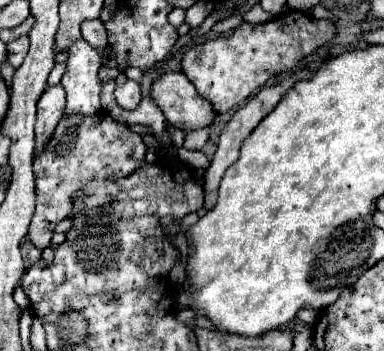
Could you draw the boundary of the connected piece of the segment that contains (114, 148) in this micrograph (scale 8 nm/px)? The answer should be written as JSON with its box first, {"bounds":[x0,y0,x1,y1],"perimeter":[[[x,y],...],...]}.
{"bounds":[28,112,146,250],"perimeter":[[[108,112],[98,116],[68,116],[62,118],[54,136],[42,154],[34,156],[36,176],[36,212],[30,224],[28,238],[38,250],[50,246],[58,222],[72,216],[72,200],[90,180],[110,178],[120,180],[134,174],[146,156],[146,144],[140,134],[132,132],[126,124],[116,122]]]}

